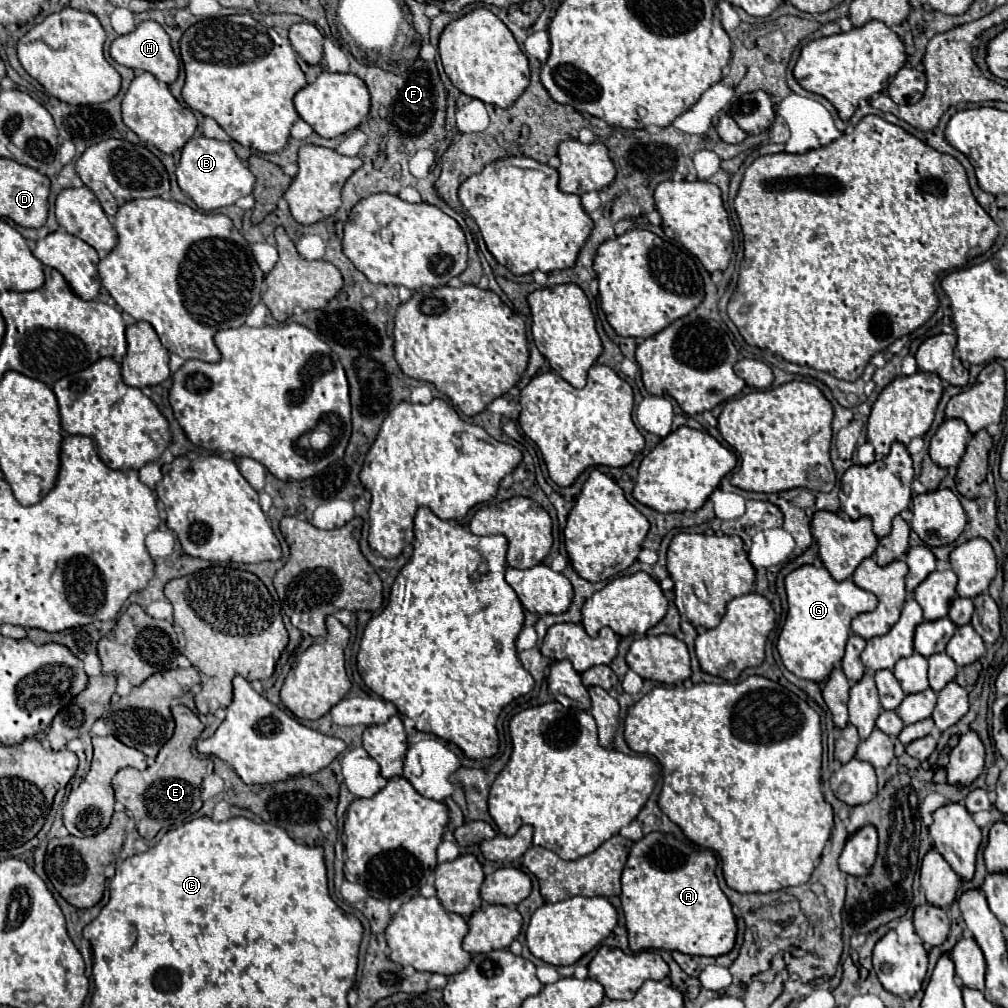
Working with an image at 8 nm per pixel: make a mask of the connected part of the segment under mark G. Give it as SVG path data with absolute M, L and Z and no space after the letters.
M804 565L792 571L786 577L786 593L788 593L788 615L784 629L778 637L778 653L784 661L784 667L800 679L810 679L814 683L822 683L830 677L834 665L838 665L844 657L844 647L850 637L850 621L860 613L874 611L878 599L856 587L850 579L834 581L830 573L814 565Z

